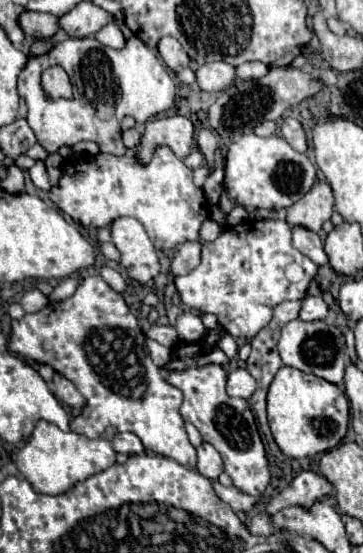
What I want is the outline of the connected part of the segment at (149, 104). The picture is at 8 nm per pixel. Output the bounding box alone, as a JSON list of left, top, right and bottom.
[17,37,177,153]

